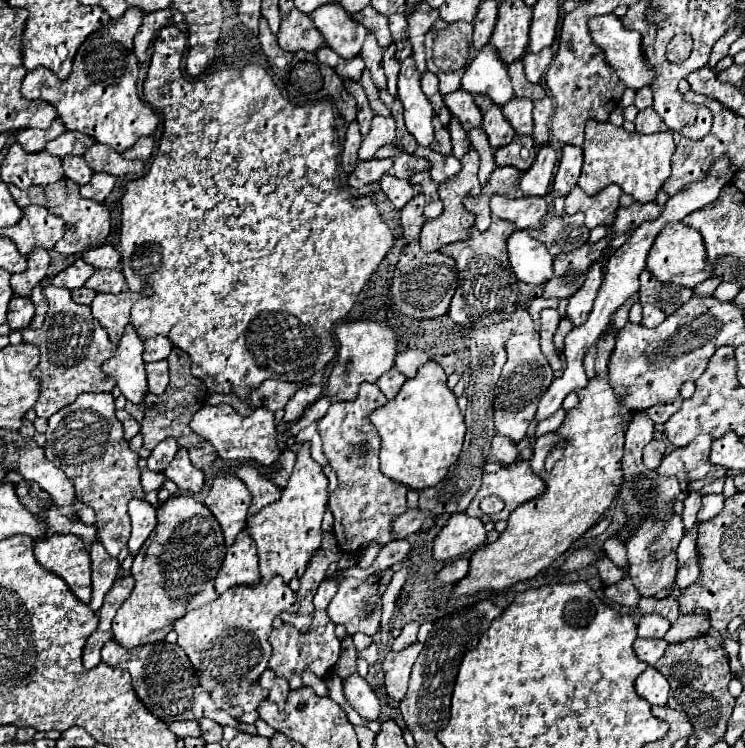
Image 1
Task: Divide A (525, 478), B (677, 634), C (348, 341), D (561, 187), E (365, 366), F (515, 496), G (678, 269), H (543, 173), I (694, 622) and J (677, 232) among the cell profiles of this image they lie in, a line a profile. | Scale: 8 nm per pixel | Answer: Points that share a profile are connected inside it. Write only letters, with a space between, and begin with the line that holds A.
A F
B I
C E
D
G J
H

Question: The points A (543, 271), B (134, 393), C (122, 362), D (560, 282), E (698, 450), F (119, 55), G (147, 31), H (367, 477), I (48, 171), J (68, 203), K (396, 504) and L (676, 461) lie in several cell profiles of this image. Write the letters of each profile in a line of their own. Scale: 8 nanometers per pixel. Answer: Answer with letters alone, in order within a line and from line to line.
A
B C
D
E L
F
G
H K
I
J

